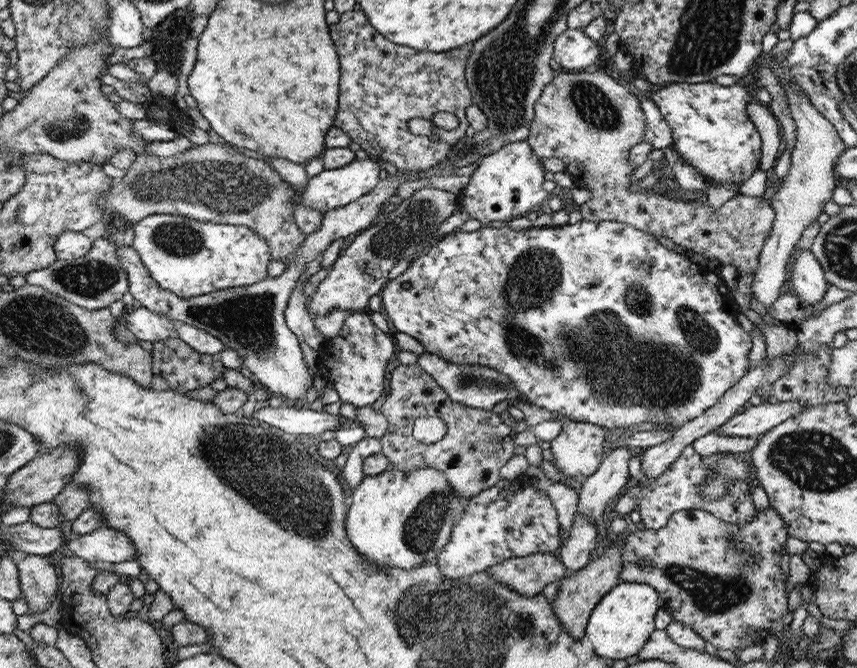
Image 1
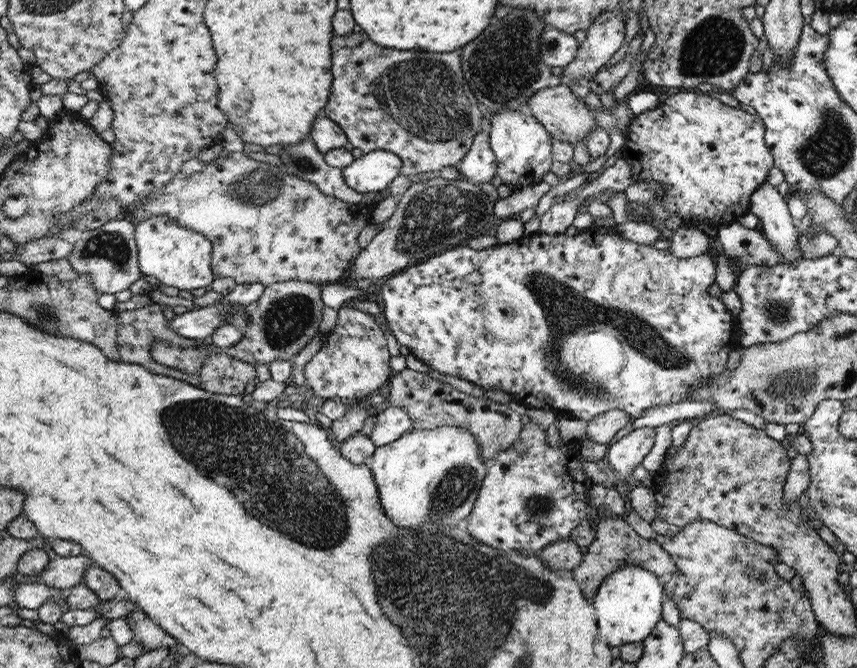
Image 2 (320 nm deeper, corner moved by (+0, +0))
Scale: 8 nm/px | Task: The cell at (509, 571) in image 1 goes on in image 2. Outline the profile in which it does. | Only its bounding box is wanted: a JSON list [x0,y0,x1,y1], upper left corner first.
[539,539,584,571]

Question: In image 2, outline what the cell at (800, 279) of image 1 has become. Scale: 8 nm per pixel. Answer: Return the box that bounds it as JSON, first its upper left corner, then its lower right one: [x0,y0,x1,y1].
[752,183,804,264]

